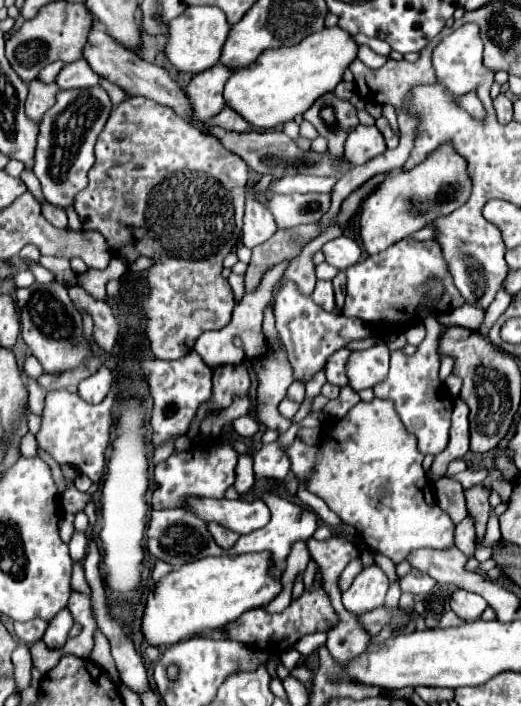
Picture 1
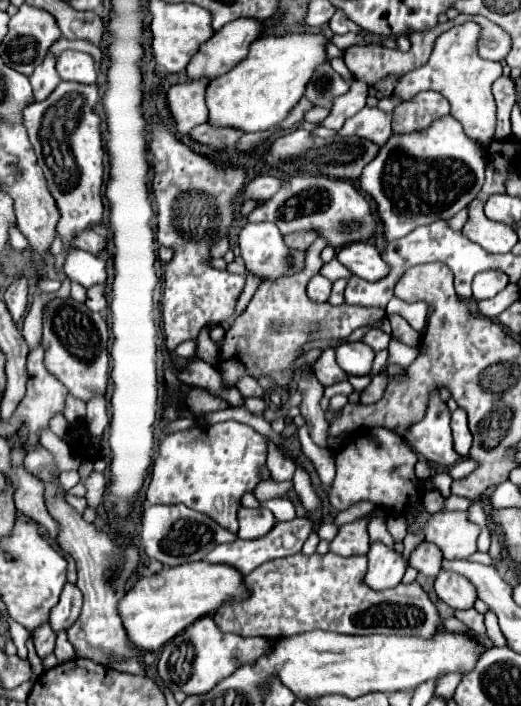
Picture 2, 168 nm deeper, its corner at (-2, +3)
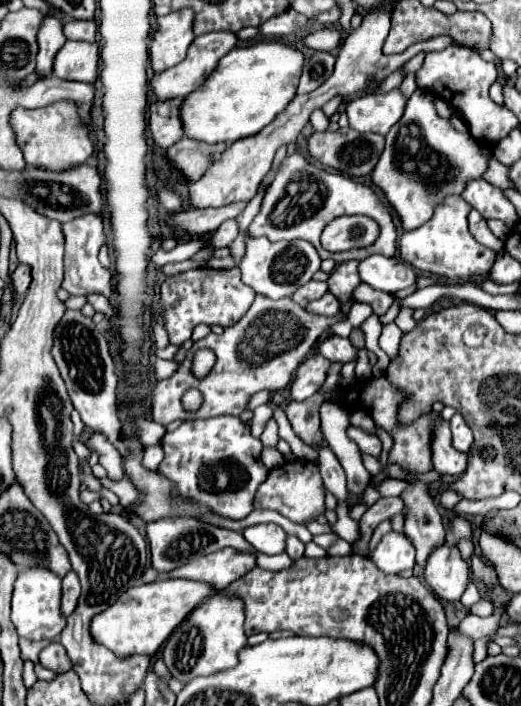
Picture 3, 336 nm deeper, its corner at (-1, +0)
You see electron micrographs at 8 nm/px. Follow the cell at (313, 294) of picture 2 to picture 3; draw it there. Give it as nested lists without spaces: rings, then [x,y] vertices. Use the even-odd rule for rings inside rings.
[[[309,281],[305,283],[303,287],[299,287],[291,297],[295,303],[299,303],[301,307],[305,307],[309,301],[315,301],[319,297],[323,297],[327,293],[327,283],[321,283],[321,281]]]

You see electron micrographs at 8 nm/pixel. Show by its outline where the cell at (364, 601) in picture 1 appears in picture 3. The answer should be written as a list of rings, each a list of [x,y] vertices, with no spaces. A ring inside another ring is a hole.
[[[389,531],[377,545],[375,551],[371,551],[369,555],[373,559],[373,563],[389,573],[389,575],[397,575],[405,569],[413,569],[415,565],[415,547],[411,543],[411,539],[405,533],[399,531]]]

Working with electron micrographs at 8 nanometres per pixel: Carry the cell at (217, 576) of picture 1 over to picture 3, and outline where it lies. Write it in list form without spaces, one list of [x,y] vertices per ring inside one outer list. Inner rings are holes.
[[[157,579],[149,585],[127,589],[113,605],[97,613],[89,623],[89,633],[95,643],[113,651],[119,659],[131,655],[155,655],[155,651],[167,641],[171,631],[191,613],[201,601],[213,593],[211,585],[185,579]]]

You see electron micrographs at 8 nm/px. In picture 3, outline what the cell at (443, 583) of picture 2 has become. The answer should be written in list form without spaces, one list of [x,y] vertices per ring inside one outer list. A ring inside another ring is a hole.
[[[437,545],[425,563],[425,581],[443,601],[459,601],[469,583],[469,563],[461,557],[457,545]]]

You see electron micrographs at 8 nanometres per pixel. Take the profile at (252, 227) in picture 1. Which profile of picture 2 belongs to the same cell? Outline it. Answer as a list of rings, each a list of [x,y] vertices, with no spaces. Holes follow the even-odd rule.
[[[272,222],[244,224],[240,232],[240,250],[246,268],[262,278],[294,274],[304,266],[304,252],[286,250],[282,234]]]

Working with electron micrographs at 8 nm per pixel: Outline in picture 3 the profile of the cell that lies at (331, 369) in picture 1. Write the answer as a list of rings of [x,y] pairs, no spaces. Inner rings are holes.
[[[311,353],[295,371],[295,377],[289,385],[291,401],[303,401],[319,391],[319,387],[325,381],[325,373],[329,369],[331,361],[325,361],[319,353]]]

